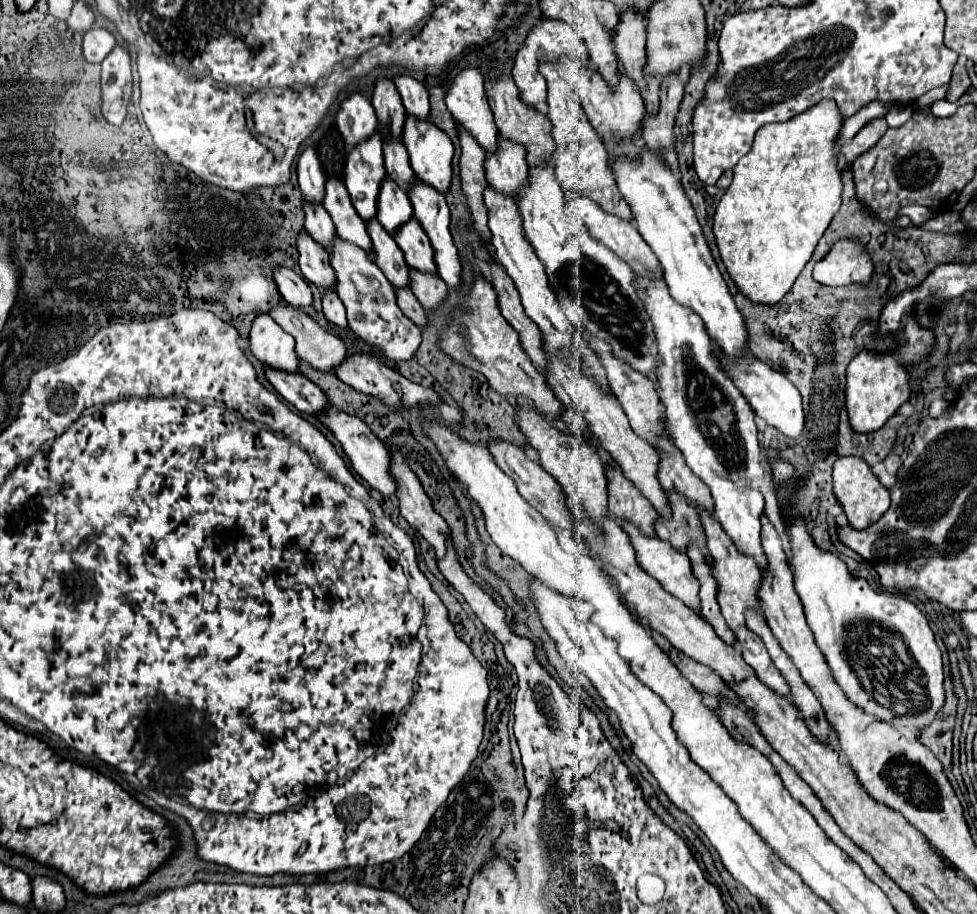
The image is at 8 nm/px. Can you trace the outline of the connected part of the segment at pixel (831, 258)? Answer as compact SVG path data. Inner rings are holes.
M851 237L835 241L831 251L817 261L813 267L813 279L821 285L843 287L843 285L867 285L873 277L873 261L865 245Z

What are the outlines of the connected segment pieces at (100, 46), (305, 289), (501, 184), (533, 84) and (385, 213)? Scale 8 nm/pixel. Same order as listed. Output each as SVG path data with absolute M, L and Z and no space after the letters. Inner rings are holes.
M91 27L83 39L83 53L89 63L99 63L115 47L115 37L103 27Z
M275 267L273 277L275 277L275 283L277 283L277 289L279 289L281 297L285 301L291 301L291 305L305 307L305 305L313 303L309 283L301 275L297 275L293 269Z
M497 135L497 149L487 153L483 163L489 185L493 185L501 193L517 197L527 177L525 153L527 151L519 143Z
M539 19L531 27L531 31L529 31L525 43L523 43L523 47L517 51L517 55L515 55L515 67L511 71L515 83L517 83L519 91L521 91L521 99L527 105L537 107L539 103L545 103L547 87L545 87L545 77L537 71L539 61L547 59L547 61L553 61L557 65L559 55L563 55L563 53L567 53L571 57L579 57L583 63L589 63L589 55L587 55L587 47L585 47L583 39L565 21L559 21L559 19Z
M387 175L381 183L381 193L377 197L377 219L385 227L387 233L395 233L405 221L413 217L413 209L409 205L407 193Z

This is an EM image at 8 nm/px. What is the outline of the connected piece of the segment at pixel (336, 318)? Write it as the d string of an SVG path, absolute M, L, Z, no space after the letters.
M325 289L325 295L323 295L323 313L325 317L335 323L337 327L347 327L347 319L345 319L345 305L341 303L339 295L335 289Z

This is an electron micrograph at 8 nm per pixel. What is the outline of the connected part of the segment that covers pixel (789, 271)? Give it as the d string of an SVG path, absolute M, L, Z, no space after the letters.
M819 101L813 109L785 123L761 127L753 149L733 169L733 183L715 211L713 235L733 283L739 293L755 305L777 305L789 293L841 205L843 185L837 169L839 147L835 145L841 125L843 121L841 113L837 113L837 105L833 105L833 101Z

